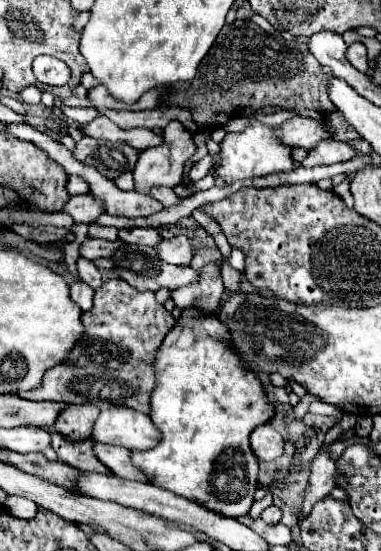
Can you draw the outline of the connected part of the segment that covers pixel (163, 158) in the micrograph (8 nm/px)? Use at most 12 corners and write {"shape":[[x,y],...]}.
{"shape":[[180,122],[164,128],[164,144],[140,154],[134,190],[178,186],[194,154]]}

